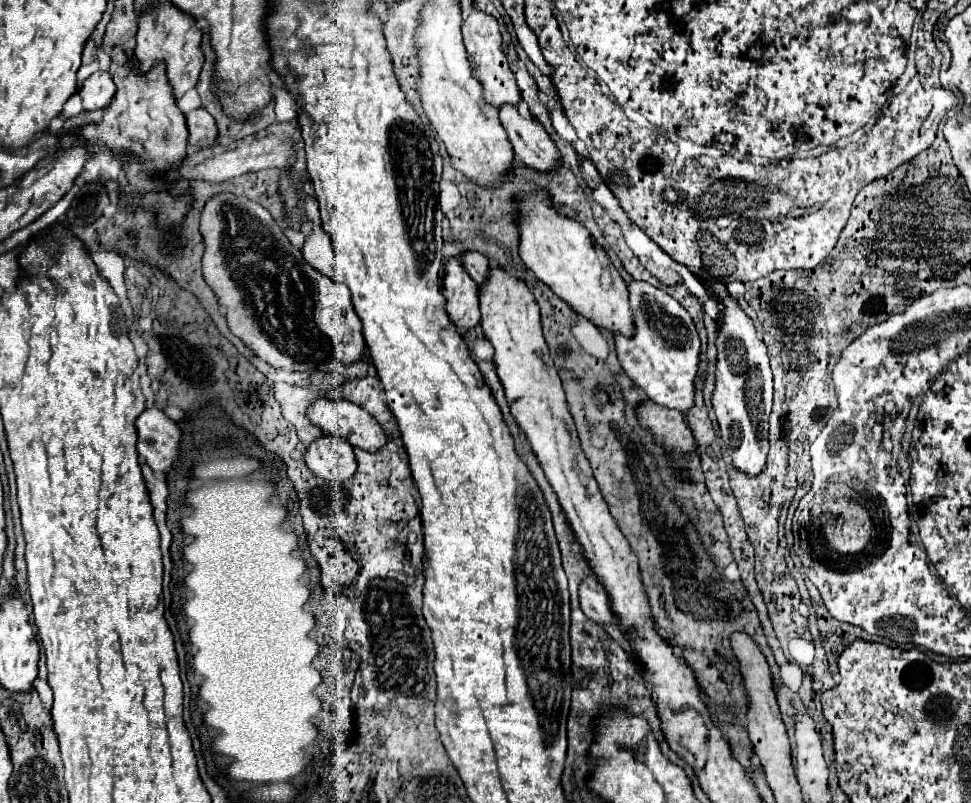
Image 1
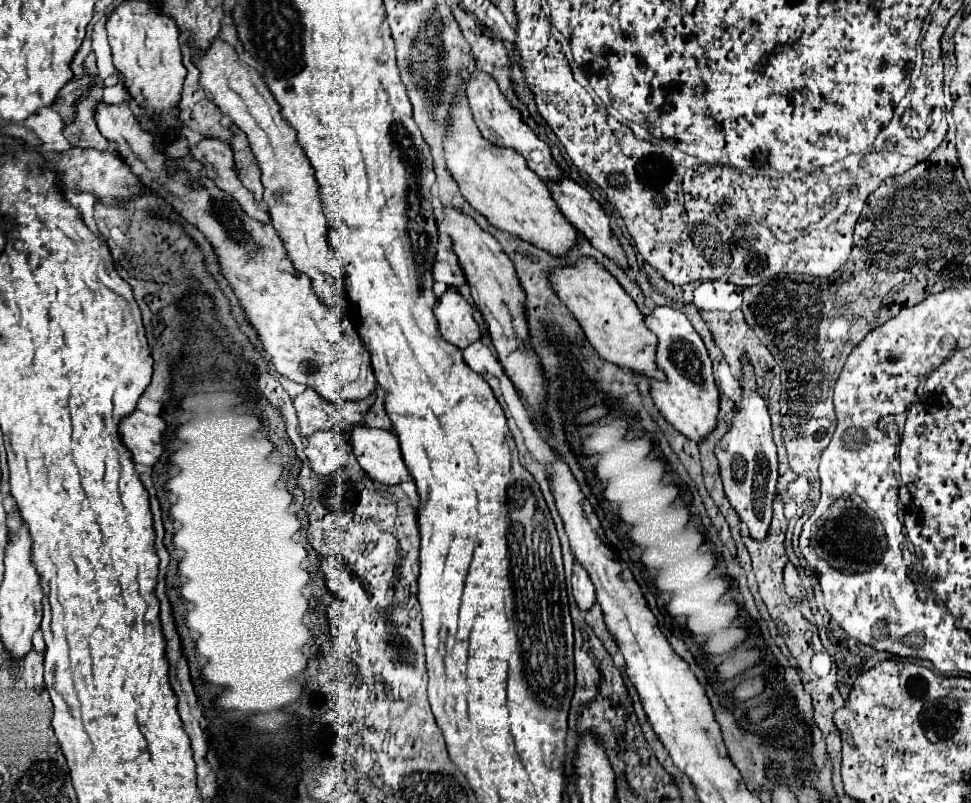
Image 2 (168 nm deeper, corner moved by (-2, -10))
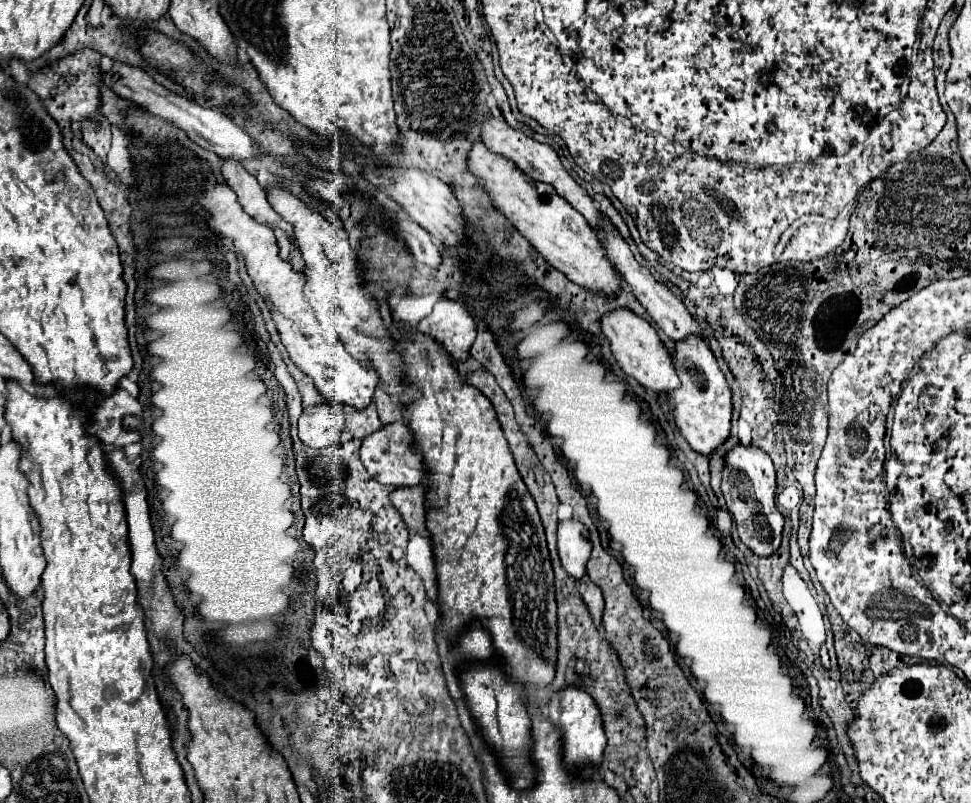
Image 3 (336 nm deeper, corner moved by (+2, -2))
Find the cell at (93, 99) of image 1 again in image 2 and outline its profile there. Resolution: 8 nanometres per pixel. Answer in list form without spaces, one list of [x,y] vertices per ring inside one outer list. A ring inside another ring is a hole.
[[[97,103],[95,121],[105,139],[117,143],[117,153],[133,169],[141,181],[159,193],[173,209],[195,225],[211,243],[221,273],[237,295],[249,325],[257,331],[265,353],[271,355],[279,375],[315,389],[331,403],[365,399],[377,385],[369,353],[365,351],[351,317],[341,309],[325,305],[313,291],[311,279],[297,271],[287,257],[285,243],[271,223],[249,217],[237,199],[215,187],[213,181],[201,177],[203,189],[187,187],[187,173],[177,171],[173,177],[165,173],[165,157],[155,151],[153,135],[141,131],[129,103],[107,105]]]

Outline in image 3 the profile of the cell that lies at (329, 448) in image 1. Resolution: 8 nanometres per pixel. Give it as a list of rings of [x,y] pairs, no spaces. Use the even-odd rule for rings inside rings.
[[[339,403],[305,407],[299,417],[299,439],[307,447],[327,447],[337,443],[345,427],[345,413]]]

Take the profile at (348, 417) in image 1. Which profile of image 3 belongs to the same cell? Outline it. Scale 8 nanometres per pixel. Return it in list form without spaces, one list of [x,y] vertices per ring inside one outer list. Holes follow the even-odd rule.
[[[397,421],[397,423],[385,425],[381,431],[373,433],[373,435],[369,435],[369,439],[365,439],[365,443],[361,447],[361,461],[363,461],[365,469],[369,471],[369,475],[383,485],[415,487],[423,481],[425,467],[423,467],[421,451],[415,451],[413,445],[415,445],[413,431],[403,421]]]

